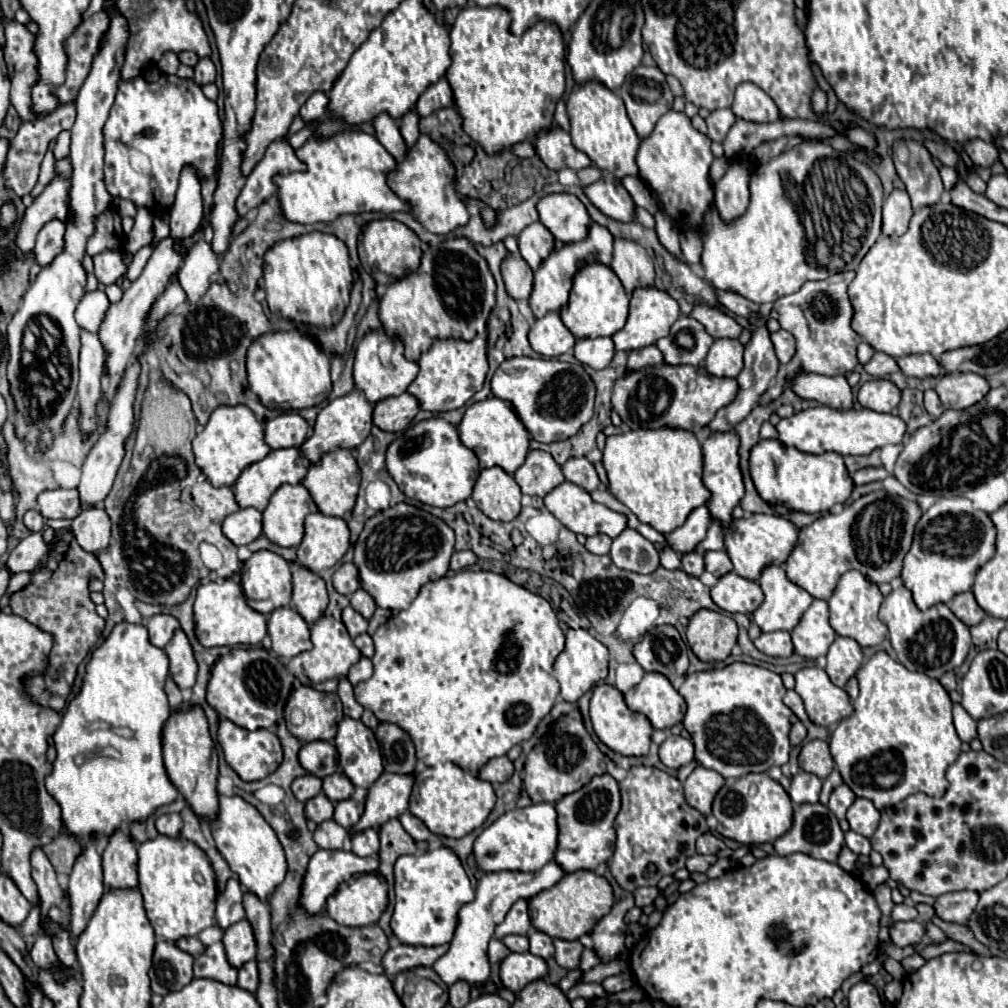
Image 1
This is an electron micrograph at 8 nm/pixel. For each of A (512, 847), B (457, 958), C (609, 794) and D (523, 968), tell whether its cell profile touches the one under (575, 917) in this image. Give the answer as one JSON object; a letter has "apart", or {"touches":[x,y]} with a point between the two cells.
{"A":"apart","B":{"touches":[547,889]},"C":{"touches":[580,869]},"D":"apart"}

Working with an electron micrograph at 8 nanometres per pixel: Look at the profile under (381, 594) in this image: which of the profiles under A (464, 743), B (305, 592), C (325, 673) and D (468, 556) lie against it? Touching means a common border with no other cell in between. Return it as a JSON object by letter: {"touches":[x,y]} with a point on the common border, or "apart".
{"A":{"touches":[419,590]},"B":"apart","C":"apart","D":{"touches":[449,561]}}

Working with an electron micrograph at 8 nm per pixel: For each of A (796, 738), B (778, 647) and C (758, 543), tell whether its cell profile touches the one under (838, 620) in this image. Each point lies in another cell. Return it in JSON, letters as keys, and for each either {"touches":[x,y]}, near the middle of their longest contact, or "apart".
{"A":"apart","B":"apart","C":"apart"}

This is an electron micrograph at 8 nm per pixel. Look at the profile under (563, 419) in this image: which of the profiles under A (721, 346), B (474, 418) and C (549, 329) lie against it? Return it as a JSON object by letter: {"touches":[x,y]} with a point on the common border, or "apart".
{"A":"apart","B":{"touches":[515,413]},"C":{"touches":[549,357]}}

